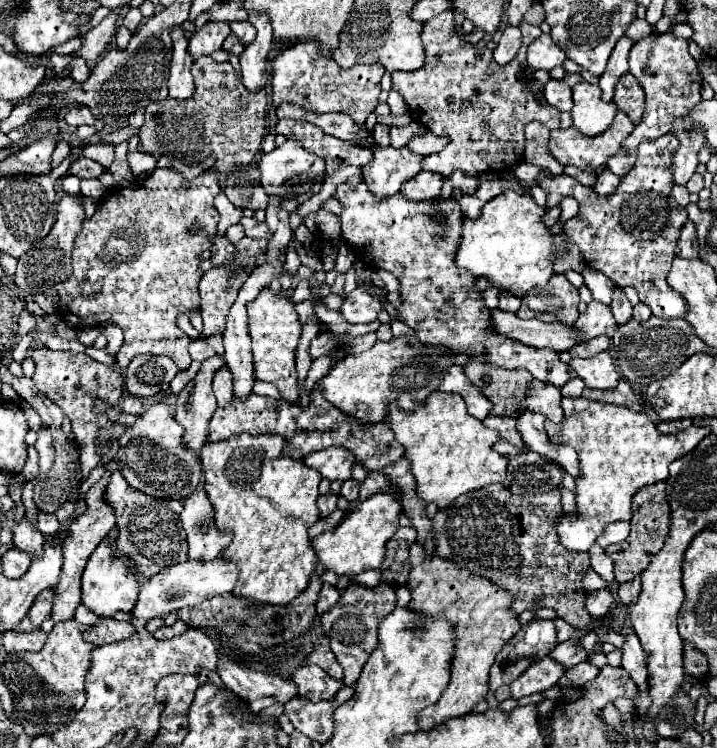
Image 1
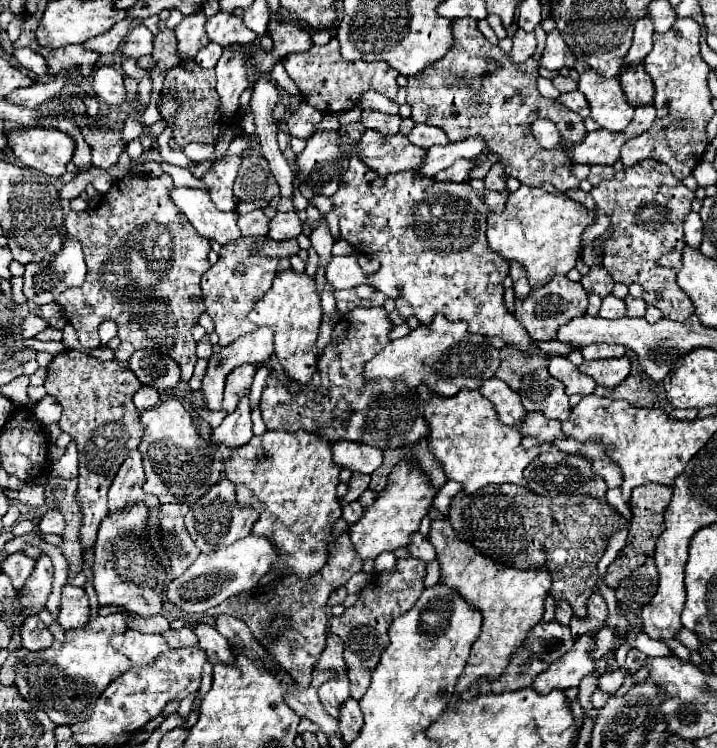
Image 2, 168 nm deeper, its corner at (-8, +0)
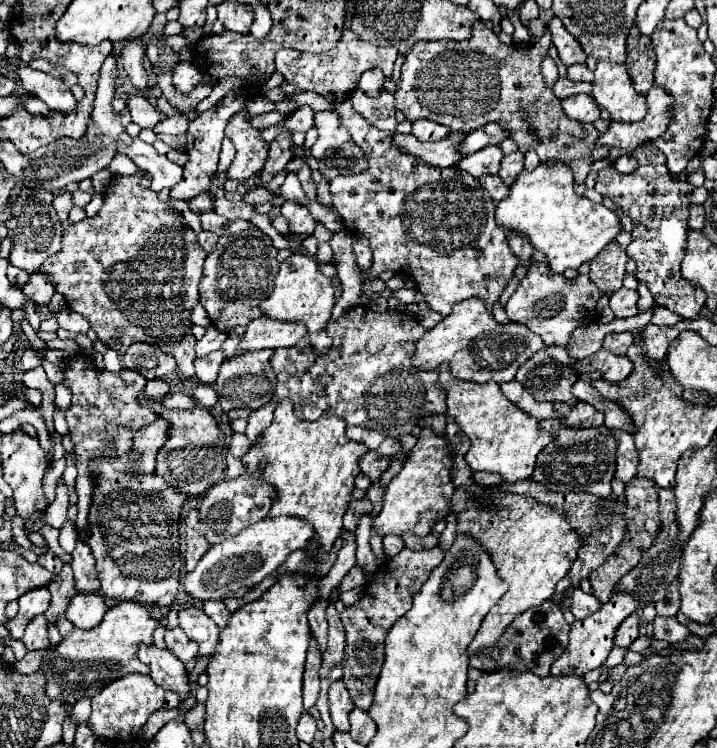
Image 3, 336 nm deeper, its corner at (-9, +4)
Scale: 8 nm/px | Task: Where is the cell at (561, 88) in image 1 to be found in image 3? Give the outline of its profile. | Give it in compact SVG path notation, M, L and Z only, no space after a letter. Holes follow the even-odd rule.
M575 94L565 100L561 100L561 106L567 116L579 120L579 122L595 122L599 118L599 106L595 106L595 100L589 94Z

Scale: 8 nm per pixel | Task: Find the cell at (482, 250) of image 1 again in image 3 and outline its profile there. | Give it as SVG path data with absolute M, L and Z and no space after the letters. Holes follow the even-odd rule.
M561 162L539 164L533 172L521 172L509 188L509 196L497 204L495 220L507 232L529 236L531 246L547 256L551 276L593 260L621 232L621 222L613 210L573 192L571 170Z

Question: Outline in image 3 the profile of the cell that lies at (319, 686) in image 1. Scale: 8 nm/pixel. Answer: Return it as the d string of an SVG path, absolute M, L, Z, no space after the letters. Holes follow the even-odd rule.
M341 680L331 682L329 686L329 704L331 704L331 720L337 730L349 730L349 712L355 708L353 700Z

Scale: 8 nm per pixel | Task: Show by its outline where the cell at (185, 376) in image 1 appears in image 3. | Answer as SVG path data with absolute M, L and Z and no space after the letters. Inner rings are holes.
M215 350L203 358L197 358L195 360L195 372L197 372L197 378L201 384L213 384L217 374L219 374L219 368L221 368L221 362L225 360L225 354L221 350Z

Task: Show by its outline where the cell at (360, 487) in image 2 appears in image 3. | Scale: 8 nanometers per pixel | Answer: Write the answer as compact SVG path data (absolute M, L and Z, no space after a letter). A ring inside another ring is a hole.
M367 452L361 460L359 460L359 468L363 474L367 474L371 478L371 482L377 482L379 476L387 470L391 458L381 458L375 452Z

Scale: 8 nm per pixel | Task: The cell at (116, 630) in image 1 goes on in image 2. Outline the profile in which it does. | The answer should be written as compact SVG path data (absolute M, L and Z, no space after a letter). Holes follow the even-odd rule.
M126 630L124 634L116 634L110 642L136 666L156 662L156 658L170 648L162 636L148 636L138 630Z

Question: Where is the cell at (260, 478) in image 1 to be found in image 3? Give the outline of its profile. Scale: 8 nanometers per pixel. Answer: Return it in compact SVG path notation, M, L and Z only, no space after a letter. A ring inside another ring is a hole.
M287 400L287 402L279 404L279 416L273 420L273 424L269 428L263 430L259 440L243 456L243 462L245 462L245 468L247 468L245 476L251 476L251 474L257 472L257 468L261 468L259 470L261 480L267 482L275 490L275 498L271 502L269 518L273 518L273 516L295 516L295 518L301 518L301 520L313 524L319 546L325 552L329 552L333 542L341 534L343 514L347 510L347 504L351 502L353 480L361 472L357 462L365 452L367 452L367 448L363 444L357 444L357 442L351 442L351 440L345 438L343 418L335 418L335 416L325 414L323 418L319 418L315 422L303 422L293 414L291 400Z

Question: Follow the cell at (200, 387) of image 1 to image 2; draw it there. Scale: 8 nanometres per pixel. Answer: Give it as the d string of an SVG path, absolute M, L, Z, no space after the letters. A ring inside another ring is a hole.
M256 328L234 340L208 360L208 370L202 380L202 394L208 410L220 410L226 376L238 364L262 364L274 352L274 332L270 328Z

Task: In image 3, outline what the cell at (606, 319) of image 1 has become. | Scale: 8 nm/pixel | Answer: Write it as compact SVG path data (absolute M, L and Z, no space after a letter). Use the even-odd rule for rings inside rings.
M619 288L617 292L613 292L609 296L609 304L611 310L615 312L615 318L629 318L637 314L637 290L627 290L627 288Z

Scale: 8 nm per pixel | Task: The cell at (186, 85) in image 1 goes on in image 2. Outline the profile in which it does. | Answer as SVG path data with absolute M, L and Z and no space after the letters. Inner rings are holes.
M200 10L200 12L194 12L190 16L184 16L184 20L174 30L176 38L178 38L178 54L182 58L196 56L196 52L210 42L206 38L204 24L206 24L206 14Z

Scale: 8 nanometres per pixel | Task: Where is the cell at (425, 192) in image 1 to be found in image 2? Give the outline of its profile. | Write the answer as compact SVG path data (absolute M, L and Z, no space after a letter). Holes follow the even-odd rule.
M458 160L454 162L454 166L442 170L442 174L436 174L434 180L436 182L468 182L472 166L474 166L474 160Z

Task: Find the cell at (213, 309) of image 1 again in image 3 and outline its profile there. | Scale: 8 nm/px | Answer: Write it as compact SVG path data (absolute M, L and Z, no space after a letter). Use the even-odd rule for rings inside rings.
M251 230L247 236L221 236L217 248L207 254L203 278L199 282L199 296L201 304L207 310L211 322L217 330L229 332L235 326L247 326L251 320L259 318L259 300L271 294L271 280L279 270L277 250L271 244L271 238L259 230ZM219 262L225 266L223 282L219 282ZM233 266L239 266L237 272ZM231 276L235 276L231 280ZM223 286L223 288L221 288Z

